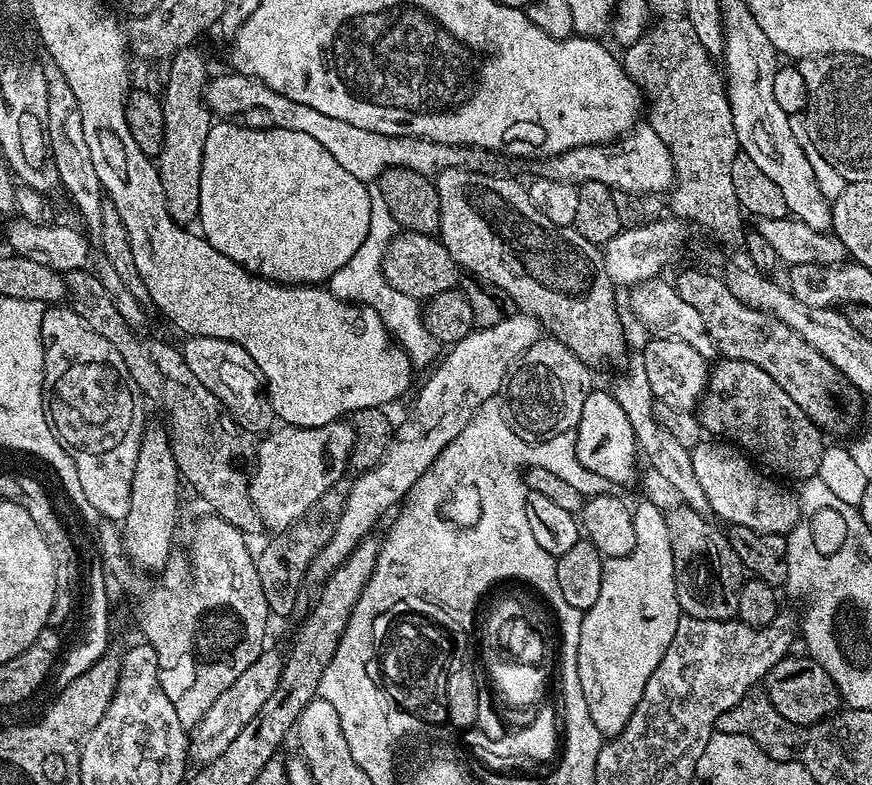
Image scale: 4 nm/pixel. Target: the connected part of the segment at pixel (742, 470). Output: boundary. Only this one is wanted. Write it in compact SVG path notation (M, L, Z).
M702 440L691 449L696 477L706 493L710 510L729 525L746 526L756 533L789 535L800 521L797 495L774 482L739 447L724 440Z

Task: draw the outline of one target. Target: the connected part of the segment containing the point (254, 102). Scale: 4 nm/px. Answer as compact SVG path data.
M235 70L229 73L229 76L213 75L209 79L208 87L204 89L204 100L208 103L213 117L240 118L248 110L263 108L270 113L275 127L282 130L298 130L298 134L306 134L317 142L322 142L322 146L330 150L331 156L359 180L379 181L380 175L387 168L418 170L424 176L432 176L447 168L469 168L471 172L482 172L489 167L490 156L483 148L462 148L455 144L424 140L420 136L374 134L374 130L362 130L358 126L350 126L350 122L329 118L328 115L314 110L314 106L302 106L302 102L293 102L286 98L286 94L270 90L270 86L266 86L266 82L258 78L244 76Z

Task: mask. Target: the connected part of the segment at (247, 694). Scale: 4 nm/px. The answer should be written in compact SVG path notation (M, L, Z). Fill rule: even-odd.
M261 655L260 659L254 662L254 666L248 667L236 679L230 690L222 690L222 694L218 694L218 698L214 700L214 706L206 710L206 714L196 725L188 742L188 754L197 765L203 766L218 758L218 754L222 754L222 750L226 750L226 746L230 746L230 742L238 738L242 726L246 726L246 722L250 722L250 718L254 718L258 710L262 710L266 698L270 698L270 694L274 694L274 690L280 685L284 660L268 655Z

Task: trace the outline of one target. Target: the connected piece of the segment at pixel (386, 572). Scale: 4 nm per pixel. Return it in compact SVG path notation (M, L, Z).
M492 402L487 405L486 410L477 412L474 418L470 418L470 422L466 426L466 430L462 430L462 434L458 434L458 438L454 438L454 442L450 442L450 446L446 446L446 450L442 450L442 454L438 454L438 458L430 465L422 474L422 478L418 478L418 482L414 485L411 492L408 493L403 501L402 508L406 511L396 520L396 525L388 532L388 537L382 540L380 544L380 553L376 555L376 569L372 571L372 578L380 578L380 590L374 590L372 596L388 596L388 600L384 600L384 604L392 604L393 601L400 600L400 596L418 596L424 597L429 595L430 598L440 599L441 604L448 604L448 608L452 608L452 616L457 613L467 616L468 608L472 608L472 600L476 600L476 596L482 595L486 590L486 586L496 580L496 576L505 574L528 576L528 581L535 581L536 584L543 589L547 596L551 596L553 603L560 607L560 616L562 618L561 640L559 642L560 653L562 654L562 662L560 663L560 685L566 689L565 698L565 714L564 719L568 725L562 729L562 737L567 741L570 740L596 740L596 733L599 732L598 726L594 726L594 718L590 718L590 710L586 707L586 694L582 694L582 681L578 679L578 638L580 637L580 621L582 614L574 606L570 606L570 602L566 602L562 589L558 586L558 574L556 573L556 557L550 555L546 550L542 550L542 546L538 546L537 540L534 539L534 530L530 530L530 522L526 519L526 502L528 501L529 488L525 484L525 477L522 470L532 467L545 468L551 470L552 473L561 477L569 485L585 497L599 496L602 492L602 485L607 481L601 475L593 471L586 470L577 456L577 434L575 429L560 434L556 440L531 441L518 438L518 434L514 434L514 430L510 430L510 426L504 417L503 407L499 403Z

